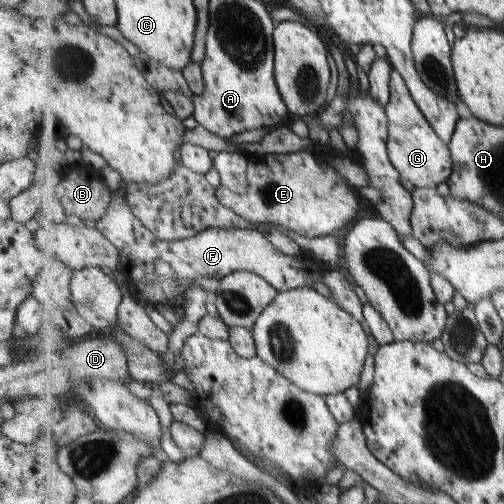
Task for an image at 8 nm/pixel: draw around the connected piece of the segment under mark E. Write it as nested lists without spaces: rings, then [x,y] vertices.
[[[314,147],[314,150],[292,154],[249,155],[248,190],[243,193],[231,191],[225,186],[217,188],[219,202],[233,212],[247,218],[259,227],[272,224],[292,233],[295,237],[315,238],[335,235],[349,230],[357,221],[361,202],[359,194],[347,183],[345,176],[333,168],[329,160],[338,157],[334,151]]]

